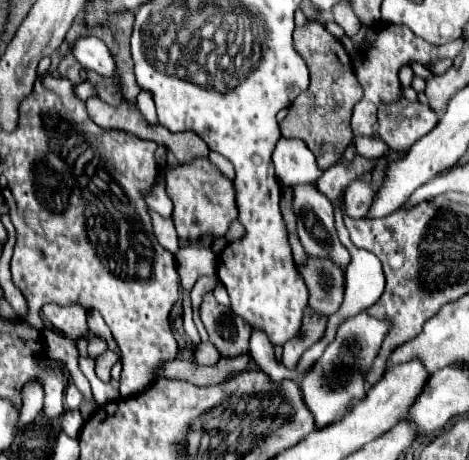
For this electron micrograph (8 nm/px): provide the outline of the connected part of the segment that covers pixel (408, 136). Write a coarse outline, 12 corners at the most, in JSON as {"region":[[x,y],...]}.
{"region":[[419,101],[381,103],[379,137],[407,151],[439,117]]}

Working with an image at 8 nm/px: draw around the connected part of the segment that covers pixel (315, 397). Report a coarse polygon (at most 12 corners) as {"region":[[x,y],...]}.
{"region":[[365,311],[301,379],[319,429],[365,399],[387,321]]}

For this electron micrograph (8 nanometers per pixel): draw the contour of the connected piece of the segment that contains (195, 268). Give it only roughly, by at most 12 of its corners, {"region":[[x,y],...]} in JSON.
{"region":[[187,245],[175,253],[183,291],[201,275],[217,277],[211,247]]}

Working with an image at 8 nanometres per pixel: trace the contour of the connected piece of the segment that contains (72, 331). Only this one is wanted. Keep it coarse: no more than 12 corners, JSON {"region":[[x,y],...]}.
{"region":[[55,303],[43,315],[73,341],[89,333],[87,313],[79,305]]}

